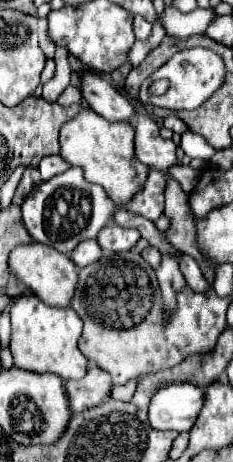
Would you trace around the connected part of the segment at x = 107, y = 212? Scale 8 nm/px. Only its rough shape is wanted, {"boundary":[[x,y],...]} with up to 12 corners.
{"boundary":[[81,168],[25,198],[35,242],[71,254],[95,238],[117,206]]}

